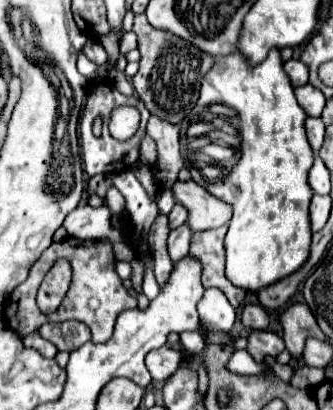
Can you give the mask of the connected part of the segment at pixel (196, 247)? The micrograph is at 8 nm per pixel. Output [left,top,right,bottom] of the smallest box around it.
[189,226,245,308]

